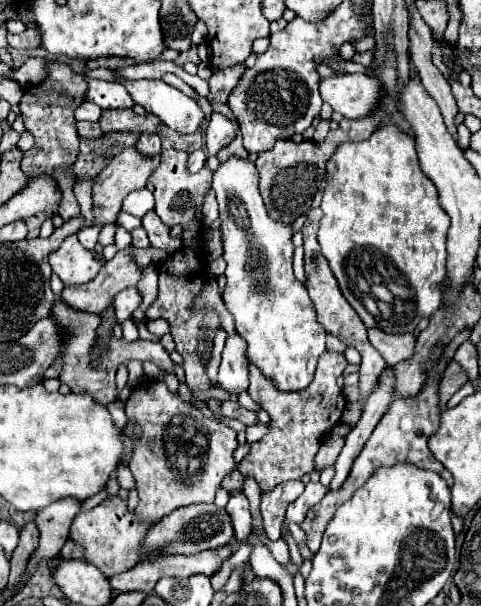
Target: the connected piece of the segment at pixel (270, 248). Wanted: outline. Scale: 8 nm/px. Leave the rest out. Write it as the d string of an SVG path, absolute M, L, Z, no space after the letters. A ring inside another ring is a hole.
M229 158L213 174L213 190L219 202L219 220L223 234L223 258L227 262L227 284L223 290L223 302L235 318L235 330L247 340L247 358L255 364L265 378L281 392L305 390L315 376L317 362L325 352L325 330L317 320L313 300L307 288L297 282L293 274L293 226L281 220L273 220L267 214L263 198L257 190L257 168L249 160Z

